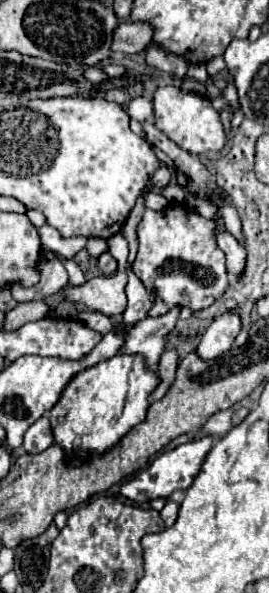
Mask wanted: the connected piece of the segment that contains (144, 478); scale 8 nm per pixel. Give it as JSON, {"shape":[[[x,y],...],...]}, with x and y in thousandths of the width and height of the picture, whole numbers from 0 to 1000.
{"shape":[[[770,732],[755,739],[725,739],[680,752],[658,752],[651,759],[613,759],[599,762],[539,793],[509,796],[502,803],[487,803],[465,816],[450,816],[450,836],[494,843],[494,847],[554,847],[569,840],[621,840],[636,836],[651,826],[695,826],[725,803],[740,799],[740,789],[770,769],[770,762],[792,752],[792,739]]]}

